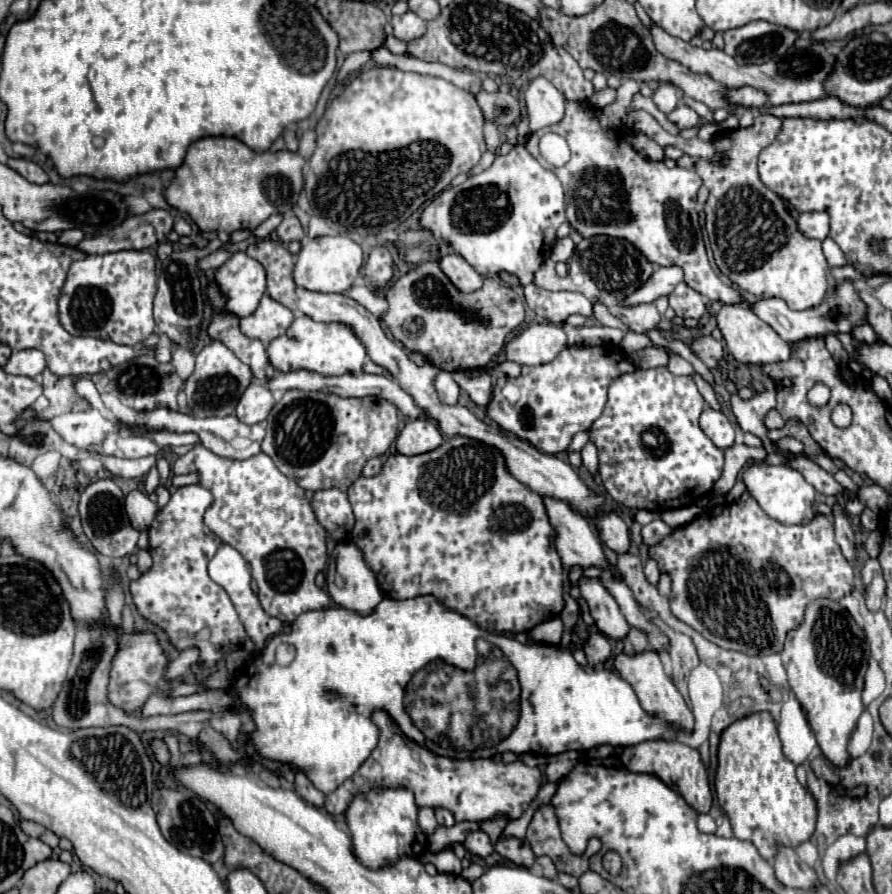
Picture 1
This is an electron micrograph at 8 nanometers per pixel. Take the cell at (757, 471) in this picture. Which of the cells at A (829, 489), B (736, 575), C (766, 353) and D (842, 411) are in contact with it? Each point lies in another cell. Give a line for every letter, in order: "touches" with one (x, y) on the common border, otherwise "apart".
A: touches (804, 477)
B: touches (768, 514)
C: apart
D: apart

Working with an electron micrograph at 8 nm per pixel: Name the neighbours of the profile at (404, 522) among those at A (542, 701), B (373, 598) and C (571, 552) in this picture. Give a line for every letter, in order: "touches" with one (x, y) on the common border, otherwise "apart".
A: touches (501, 632)
B: touches (368, 565)
C: touches (553, 534)

